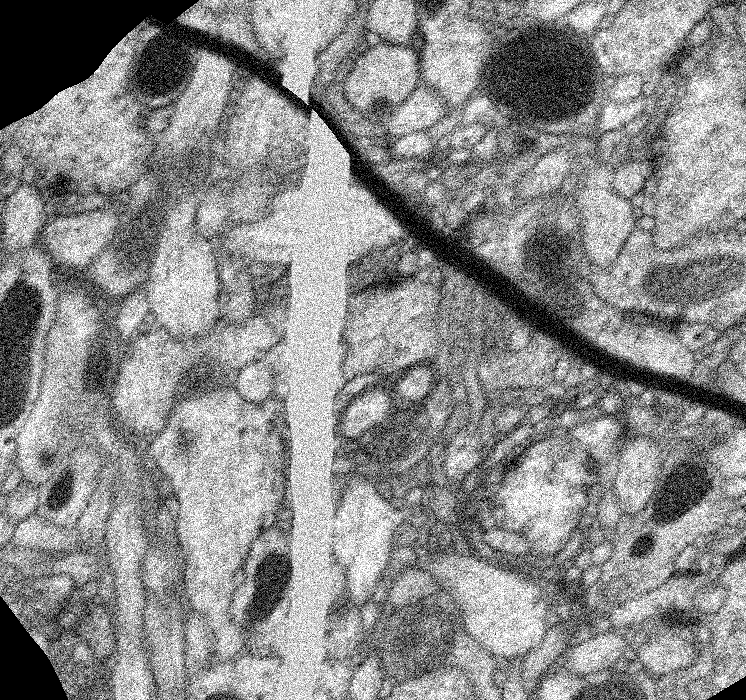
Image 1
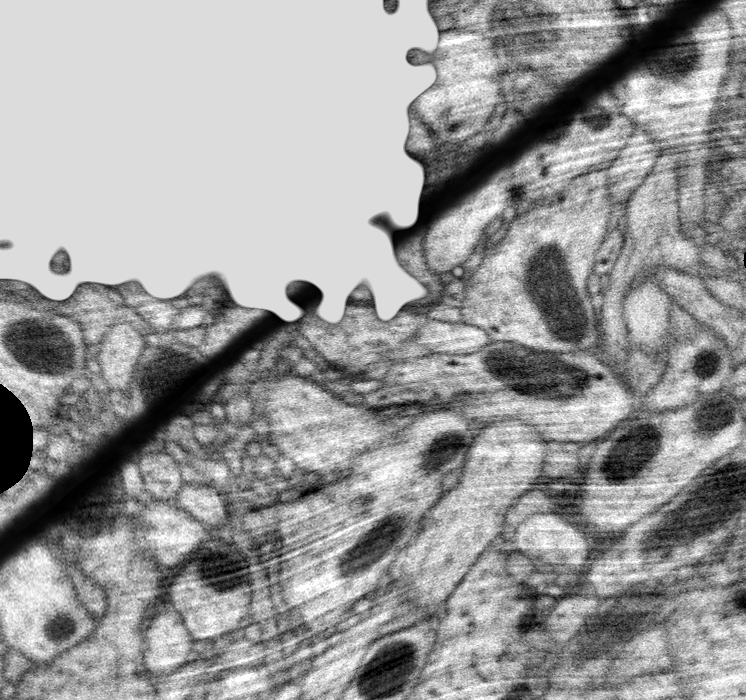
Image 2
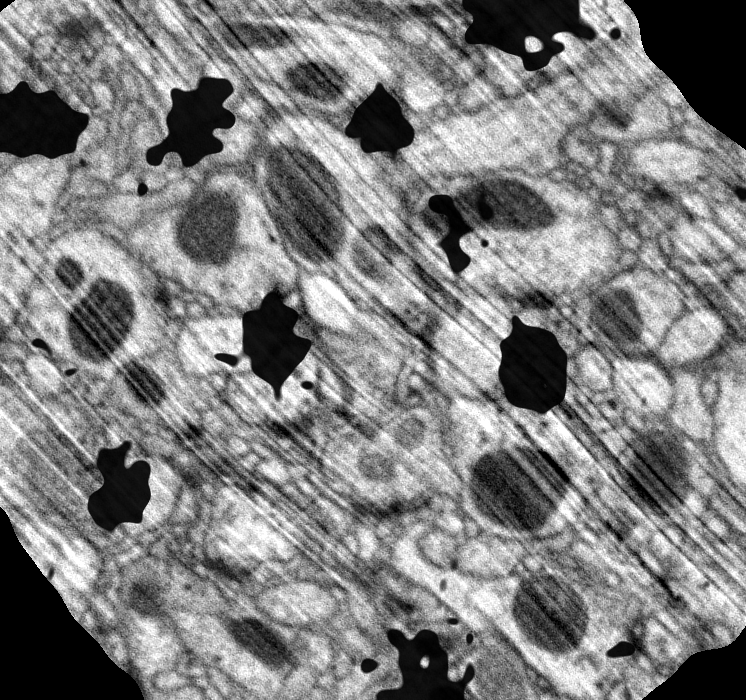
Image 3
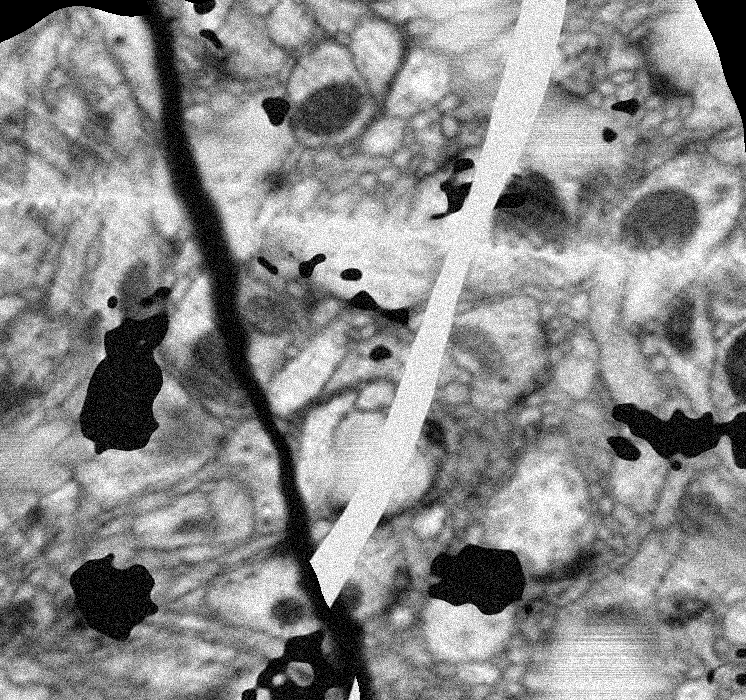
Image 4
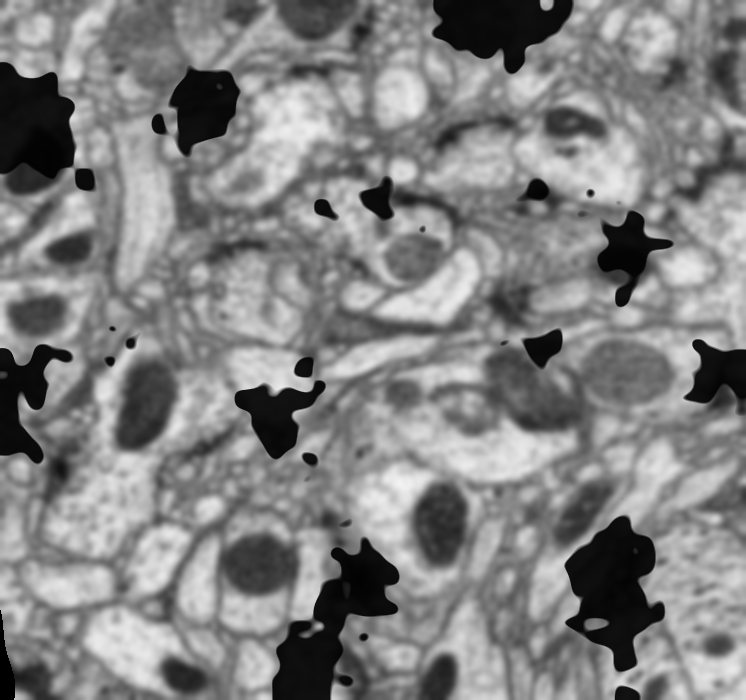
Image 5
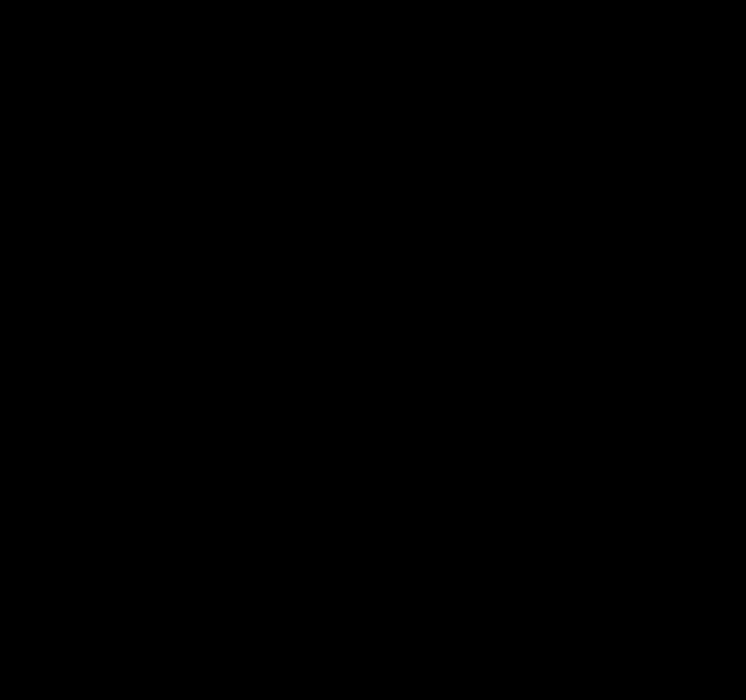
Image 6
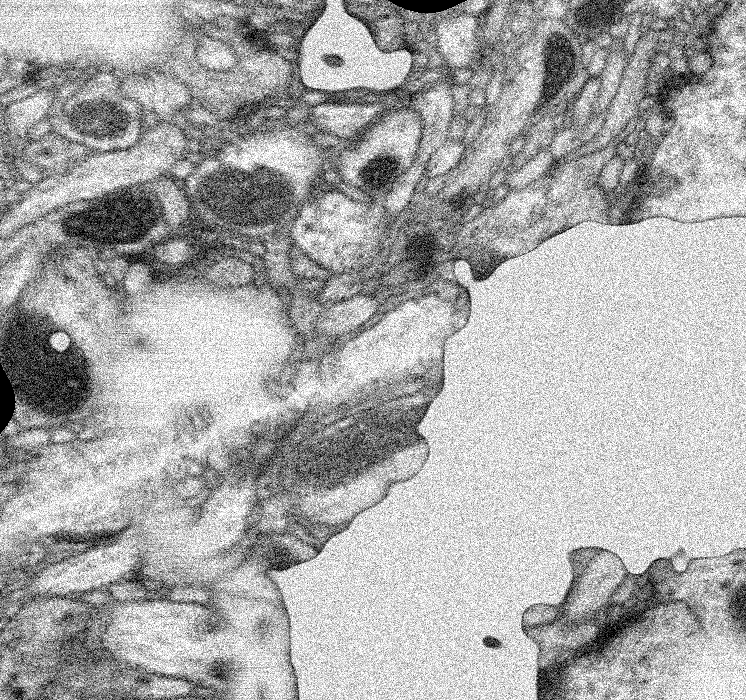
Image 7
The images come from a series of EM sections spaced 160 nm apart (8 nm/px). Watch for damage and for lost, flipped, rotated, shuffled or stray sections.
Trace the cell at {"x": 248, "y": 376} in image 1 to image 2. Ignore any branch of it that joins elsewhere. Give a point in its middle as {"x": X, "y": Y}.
{"x": 446, "y": 338}

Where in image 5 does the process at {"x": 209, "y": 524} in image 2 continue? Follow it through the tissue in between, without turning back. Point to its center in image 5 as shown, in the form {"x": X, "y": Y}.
{"x": 208, "y": 511}

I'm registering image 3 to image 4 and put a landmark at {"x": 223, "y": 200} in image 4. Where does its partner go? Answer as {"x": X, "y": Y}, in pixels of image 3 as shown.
{"x": 509, "y": 260}

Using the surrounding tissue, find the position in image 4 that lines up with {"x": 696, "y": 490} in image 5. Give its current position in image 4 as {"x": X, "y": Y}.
{"x": 53, "y": 339}

